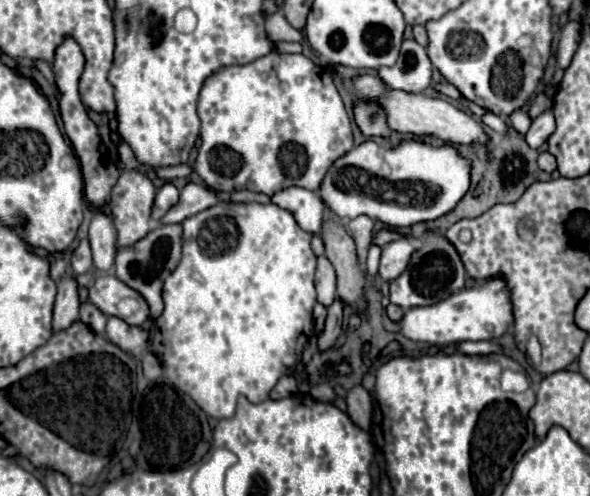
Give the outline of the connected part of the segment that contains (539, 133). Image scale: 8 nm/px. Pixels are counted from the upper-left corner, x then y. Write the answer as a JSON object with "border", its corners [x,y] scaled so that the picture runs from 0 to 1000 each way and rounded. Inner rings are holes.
{"border":[[[929,220],[929,224],[922,224],[919,232],[912,232],[912,236],[902,244],[902,252],[898,252],[895,268],[892,268],[895,292],[898,292],[902,300],[912,300],[912,296],[939,268],[939,260],[942,260],[939,232],[936,232],[936,224]]]}

